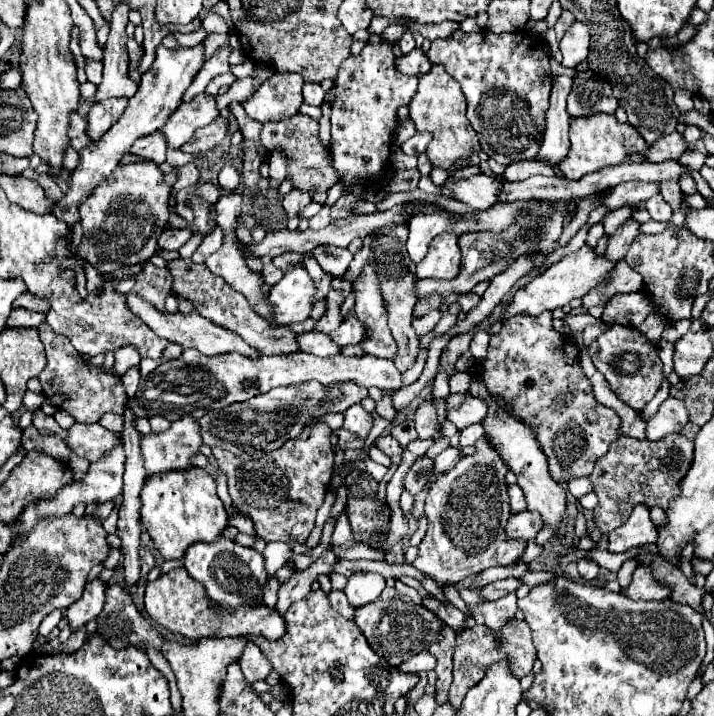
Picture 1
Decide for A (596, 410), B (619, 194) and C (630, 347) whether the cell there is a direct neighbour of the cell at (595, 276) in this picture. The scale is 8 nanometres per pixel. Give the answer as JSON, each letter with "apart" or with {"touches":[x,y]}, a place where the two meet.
{"A":{"touches":[527,314]},"B":"apart","C":"apart"}

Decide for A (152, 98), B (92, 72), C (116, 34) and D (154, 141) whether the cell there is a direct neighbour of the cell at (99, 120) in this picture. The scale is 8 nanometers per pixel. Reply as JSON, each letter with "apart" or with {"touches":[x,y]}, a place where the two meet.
{"A":{"touches":[112,124]},"B":"apart","C":{"touches":[113,97]},"D":"apart"}

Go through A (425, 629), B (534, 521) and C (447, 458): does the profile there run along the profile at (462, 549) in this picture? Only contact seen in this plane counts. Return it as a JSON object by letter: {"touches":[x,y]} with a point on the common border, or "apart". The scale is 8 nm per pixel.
{"A":"apart","B":{"touches":[510,536]},"C":{"touches":[450,468]}}

